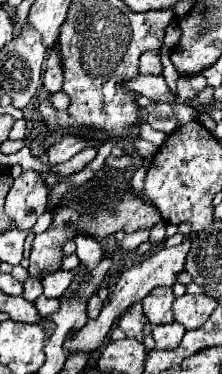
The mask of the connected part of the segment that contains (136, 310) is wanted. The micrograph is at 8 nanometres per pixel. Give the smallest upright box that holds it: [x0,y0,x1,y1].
[119,302,145,340]

